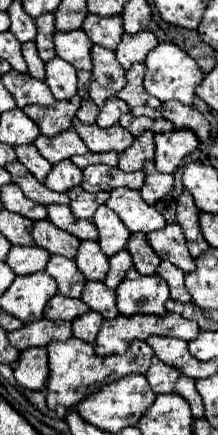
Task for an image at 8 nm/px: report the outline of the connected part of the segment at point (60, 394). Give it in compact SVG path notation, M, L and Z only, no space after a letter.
M70 337L68 341L52 341L52 345L46 347L46 351L48 351L48 365L50 365L50 377L46 385L46 403L50 409L54 409L56 405L74 407L86 395L98 391L100 385L112 383L130 373L146 373L154 357L154 351L146 341L136 341L134 345L130 345L128 353L124 355L98 357L94 353L94 343L86 343L76 337Z

